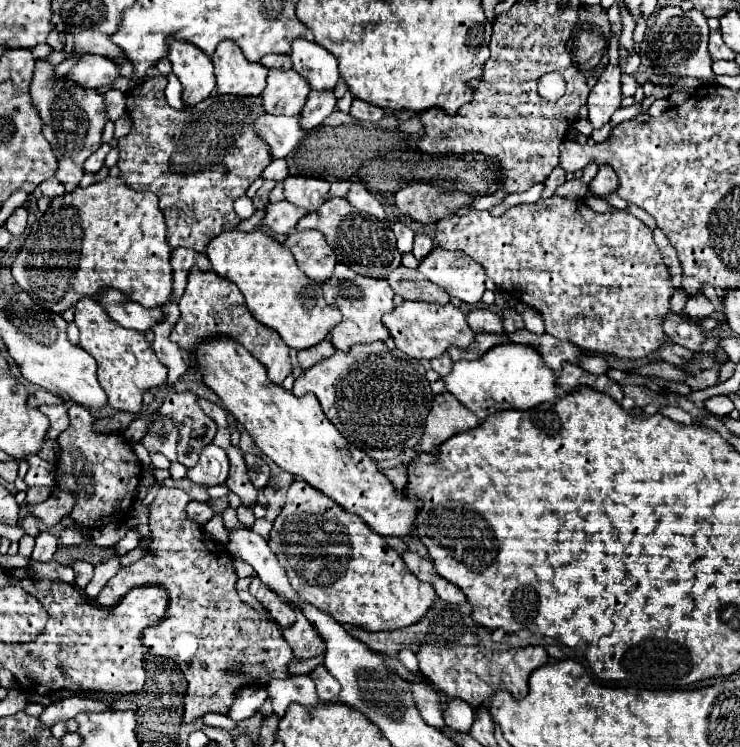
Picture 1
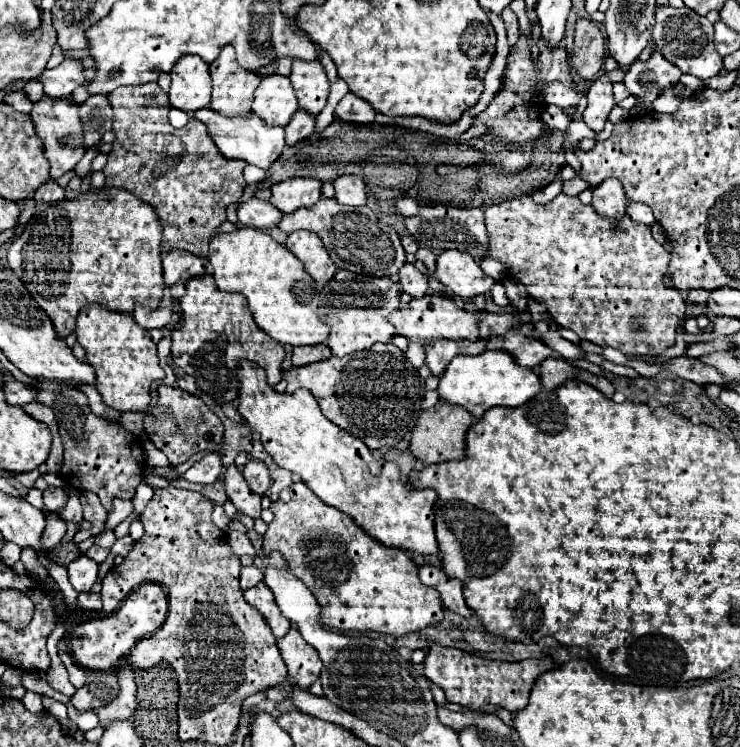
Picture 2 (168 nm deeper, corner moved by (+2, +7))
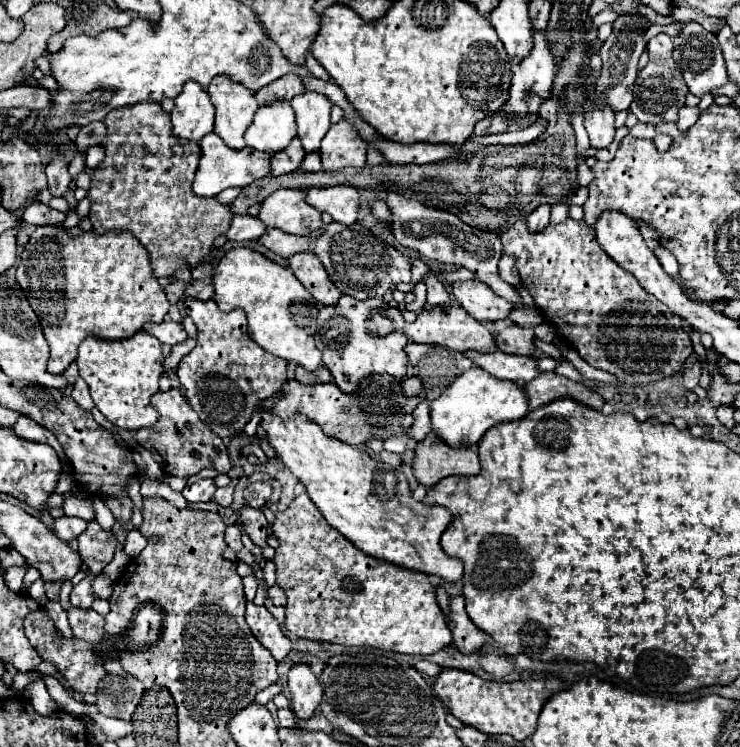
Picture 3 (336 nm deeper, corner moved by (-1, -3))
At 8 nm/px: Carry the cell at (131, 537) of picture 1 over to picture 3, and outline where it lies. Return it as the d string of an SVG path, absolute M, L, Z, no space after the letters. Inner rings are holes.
M96 520L87 523L86 531L78 535L78 553L86 567L94 575L100 575L102 569L112 561L118 541L111 530L101 528Z

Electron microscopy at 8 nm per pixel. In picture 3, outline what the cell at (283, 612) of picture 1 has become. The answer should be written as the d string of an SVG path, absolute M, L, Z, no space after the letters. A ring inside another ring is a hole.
M246 605L246 623L250 625L254 637L274 655L276 661L282 661L292 649L290 639L280 631L276 617L266 609L266 605Z

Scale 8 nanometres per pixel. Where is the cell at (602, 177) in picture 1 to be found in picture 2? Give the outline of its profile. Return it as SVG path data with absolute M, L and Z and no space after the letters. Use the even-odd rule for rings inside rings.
M607 179L603 181L603 185L593 189L593 209L601 215L611 219L611 225L617 225L625 215L627 215L627 197L625 197L625 189L619 181L615 179Z

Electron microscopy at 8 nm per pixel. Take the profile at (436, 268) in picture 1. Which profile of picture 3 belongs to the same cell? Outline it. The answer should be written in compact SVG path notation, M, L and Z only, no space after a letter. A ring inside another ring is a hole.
M454 281L452 295L456 301L478 321L496 321L506 319L510 309L514 307L500 295L496 295L490 287L480 281Z

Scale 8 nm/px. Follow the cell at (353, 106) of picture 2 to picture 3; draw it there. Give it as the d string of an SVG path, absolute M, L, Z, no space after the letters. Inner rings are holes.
M342 117L330 127L322 139L320 155L324 171L340 171L344 167L362 169L366 165L366 141L354 131L354 123Z

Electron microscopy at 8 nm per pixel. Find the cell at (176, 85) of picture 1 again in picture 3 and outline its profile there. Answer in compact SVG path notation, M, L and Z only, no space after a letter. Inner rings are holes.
M216 133L206 135L200 141L200 149L202 149L202 159L200 159L196 179L192 185L192 191L196 195L212 197L212 195L218 195L220 191L224 191L226 187L246 187L246 185L270 175L270 155L252 151L248 147L230 149L230 147L226 147L226 143L222 143L222 139Z

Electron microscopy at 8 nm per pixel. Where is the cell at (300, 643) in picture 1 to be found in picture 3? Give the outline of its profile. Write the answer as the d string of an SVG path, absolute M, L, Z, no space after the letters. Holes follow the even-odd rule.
M294 663L288 671L288 691L292 695L292 711L296 717L310 719L322 703L322 683L308 663Z

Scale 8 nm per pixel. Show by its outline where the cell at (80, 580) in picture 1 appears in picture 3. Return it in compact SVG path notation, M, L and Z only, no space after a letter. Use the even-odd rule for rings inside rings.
M86 575L80 583L74 585L72 593L70 593L70 603L74 607L92 607L92 583L94 583L96 575Z

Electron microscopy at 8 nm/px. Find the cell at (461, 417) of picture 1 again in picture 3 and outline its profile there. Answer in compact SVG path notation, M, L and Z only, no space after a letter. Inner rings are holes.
M434 433L416 445L414 477L426 487L450 475L476 475L478 471L480 461L472 447L446 447Z

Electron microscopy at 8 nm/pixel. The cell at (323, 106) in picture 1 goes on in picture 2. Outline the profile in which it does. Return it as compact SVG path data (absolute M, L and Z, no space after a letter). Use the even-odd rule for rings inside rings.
M299 109L299 111L293 115L293 119L289 121L289 125L285 127L285 143L287 143L289 147L293 147L293 145L297 145L299 141L309 139L311 133L313 133L313 129L315 129L315 119L307 117L307 113L303 113L303 109Z

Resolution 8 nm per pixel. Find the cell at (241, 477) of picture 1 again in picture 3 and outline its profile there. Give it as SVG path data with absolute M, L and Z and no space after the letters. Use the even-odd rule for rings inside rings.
M242 505L240 511L240 521L244 523L246 527L246 533L250 535L250 539L260 545L260 547L266 547L266 539L268 539L268 521L264 517L264 513L260 509L254 509L250 505Z

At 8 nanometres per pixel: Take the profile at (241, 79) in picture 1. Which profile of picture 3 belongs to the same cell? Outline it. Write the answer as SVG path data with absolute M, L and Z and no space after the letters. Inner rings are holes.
M216 75L208 85L208 95L216 107L214 133L232 149L246 147L244 131L252 123L258 101L248 87L234 83L228 75Z

